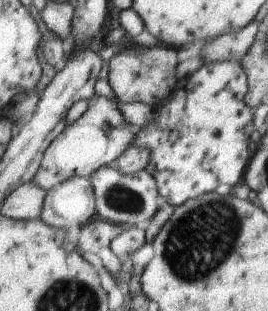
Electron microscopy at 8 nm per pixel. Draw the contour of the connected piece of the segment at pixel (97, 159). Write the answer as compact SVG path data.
M94 95L89 101L86 115L69 125L46 151L41 169L33 180L46 192L77 176L91 178L98 169L113 165L126 149L134 146L137 128L124 119L122 109L104 95Z

